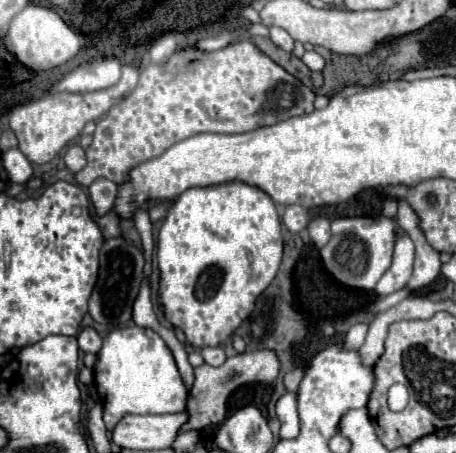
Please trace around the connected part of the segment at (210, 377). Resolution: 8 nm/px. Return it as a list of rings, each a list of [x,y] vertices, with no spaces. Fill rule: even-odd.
[[[270,349],[246,351],[240,355],[228,357],[224,365],[220,367],[210,367],[206,363],[196,367],[194,369],[196,381],[188,393],[188,403],[186,403],[190,421],[180,429],[180,433],[188,429],[204,429],[208,425],[222,423],[226,417],[226,411],[222,411],[222,407],[226,405],[230,391],[234,391],[238,385],[244,385],[244,383],[272,383],[278,377],[278,373],[280,373],[280,359],[276,351],[270,351]]]

